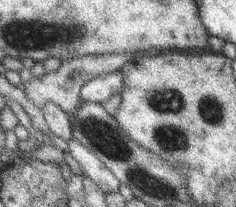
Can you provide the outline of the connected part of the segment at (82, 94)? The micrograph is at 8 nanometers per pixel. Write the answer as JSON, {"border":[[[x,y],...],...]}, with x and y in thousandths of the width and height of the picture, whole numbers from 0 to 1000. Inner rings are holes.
{"border":[[[504,343],[436,353],[352,396],[335,435],[335,478],[343,498],[432,502],[479,449],[513,449],[513,415],[521,415],[521,362]]]}

